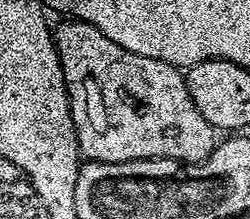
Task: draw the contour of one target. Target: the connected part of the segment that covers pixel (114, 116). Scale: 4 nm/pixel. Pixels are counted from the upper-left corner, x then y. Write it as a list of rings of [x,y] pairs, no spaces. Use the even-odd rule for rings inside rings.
[[[63,21],[53,31],[59,50],[61,69],[71,102],[71,116],[77,133],[82,158],[97,163],[128,163],[138,159],[176,159],[178,163],[200,163],[215,151],[216,128],[201,117],[201,109],[193,105],[184,72],[157,57],[141,57],[117,41],[109,41],[101,29],[88,23]]]

